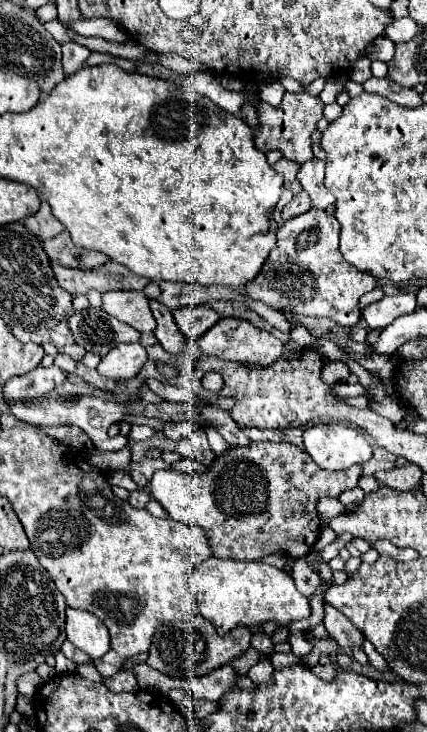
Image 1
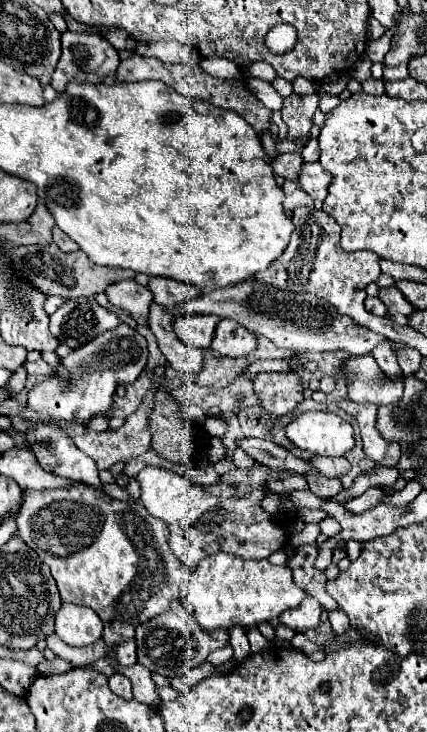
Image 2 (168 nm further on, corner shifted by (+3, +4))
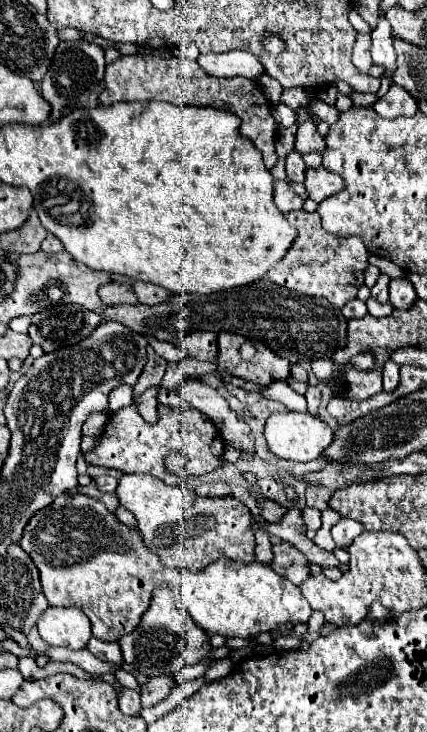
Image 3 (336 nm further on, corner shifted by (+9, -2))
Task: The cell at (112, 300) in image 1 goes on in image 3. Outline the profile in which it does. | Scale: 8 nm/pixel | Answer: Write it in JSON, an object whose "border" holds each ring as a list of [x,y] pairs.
{"border":[[[108,283],[98,289],[98,295],[106,307],[116,307],[116,305],[134,305],[138,303],[136,293],[132,291],[132,285],[128,283]]]}

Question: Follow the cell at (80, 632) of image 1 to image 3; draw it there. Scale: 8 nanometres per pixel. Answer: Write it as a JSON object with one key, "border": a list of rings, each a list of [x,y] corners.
{"border":[[[48,607],[38,621],[38,633],[46,643],[68,649],[84,649],[92,637],[90,619],[74,607]]]}

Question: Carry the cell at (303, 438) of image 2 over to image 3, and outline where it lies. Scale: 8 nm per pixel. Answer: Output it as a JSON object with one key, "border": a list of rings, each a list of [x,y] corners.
{"border":[[[286,411],[286,413],[274,413],[266,421],[266,441],[270,451],[276,457],[292,459],[292,461],[312,461],[318,459],[334,441],[334,431],[320,421],[318,417],[310,413],[298,413],[298,411]]]}

